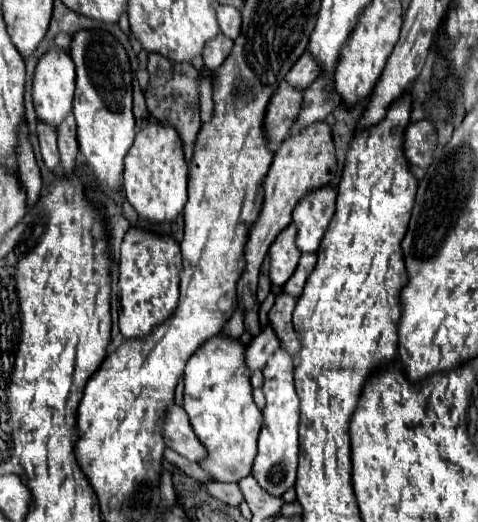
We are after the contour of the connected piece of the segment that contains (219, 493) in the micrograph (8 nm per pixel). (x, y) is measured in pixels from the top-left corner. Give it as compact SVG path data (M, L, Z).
M208 482L208 484L204 484L204 486L206 486L206 490L208 490L208 492L210 492L214 498L218 498L218 500L222 500L222 502L226 502L226 504L240 506L240 502L244 500L244 496L242 496L242 492L240 492L238 484Z

